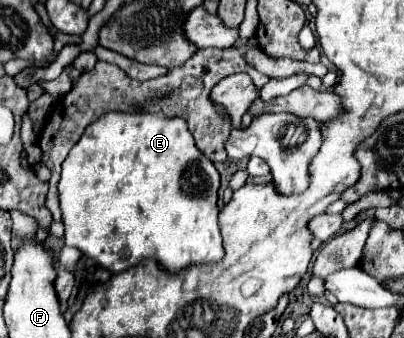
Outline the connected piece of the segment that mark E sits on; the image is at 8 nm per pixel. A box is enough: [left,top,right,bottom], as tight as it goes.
[58,113,224,273]

